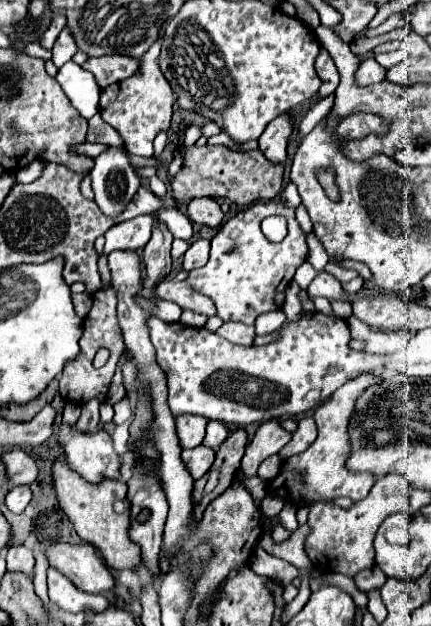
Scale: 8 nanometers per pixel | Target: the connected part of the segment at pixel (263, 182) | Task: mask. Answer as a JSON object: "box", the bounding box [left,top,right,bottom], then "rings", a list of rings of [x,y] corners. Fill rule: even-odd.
{"box":[171,145,283,205],"rings":[[[225,145],[215,147],[189,147],[183,151],[185,163],[175,175],[171,189],[177,201],[191,201],[195,197],[225,197],[237,205],[251,205],[271,201],[283,185],[283,163],[271,163],[259,149],[245,152],[233,151]]]}

